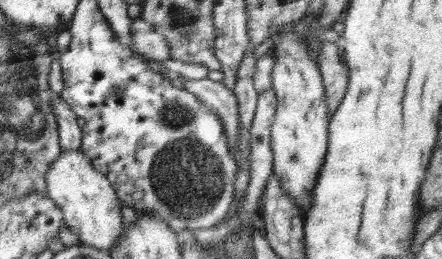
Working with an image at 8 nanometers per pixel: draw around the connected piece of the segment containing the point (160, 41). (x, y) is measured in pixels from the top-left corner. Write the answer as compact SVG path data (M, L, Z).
M141 18L133 19L132 44L138 54L155 61L170 60L171 46L165 35L158 34L154 28Z

